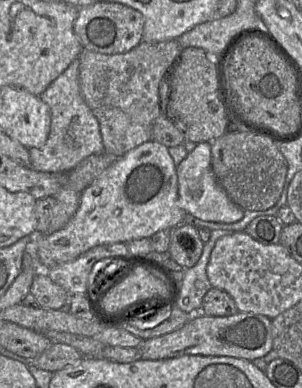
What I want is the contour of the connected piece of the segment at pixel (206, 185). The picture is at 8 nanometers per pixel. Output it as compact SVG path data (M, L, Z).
M209 142L198 143L176 166L176 173L178 180L177 204L186 212L187 216L216 223L235 223L243 218L245 210L230 199L212 171Z

